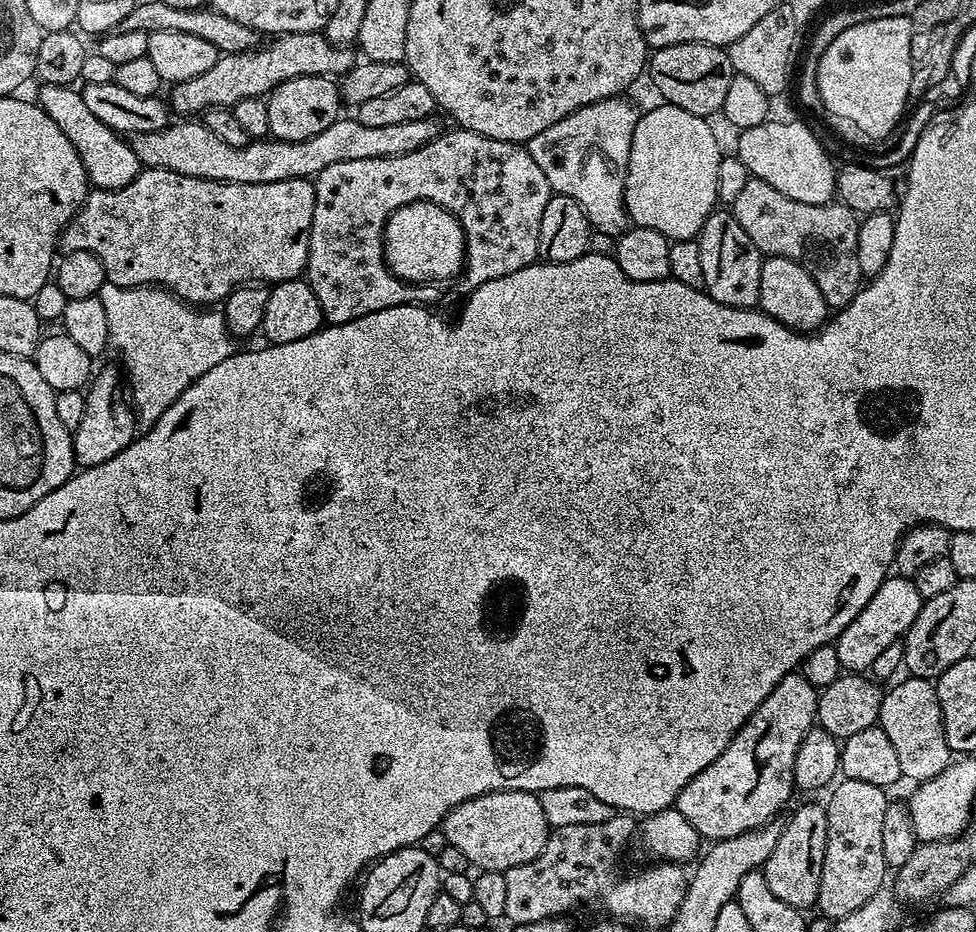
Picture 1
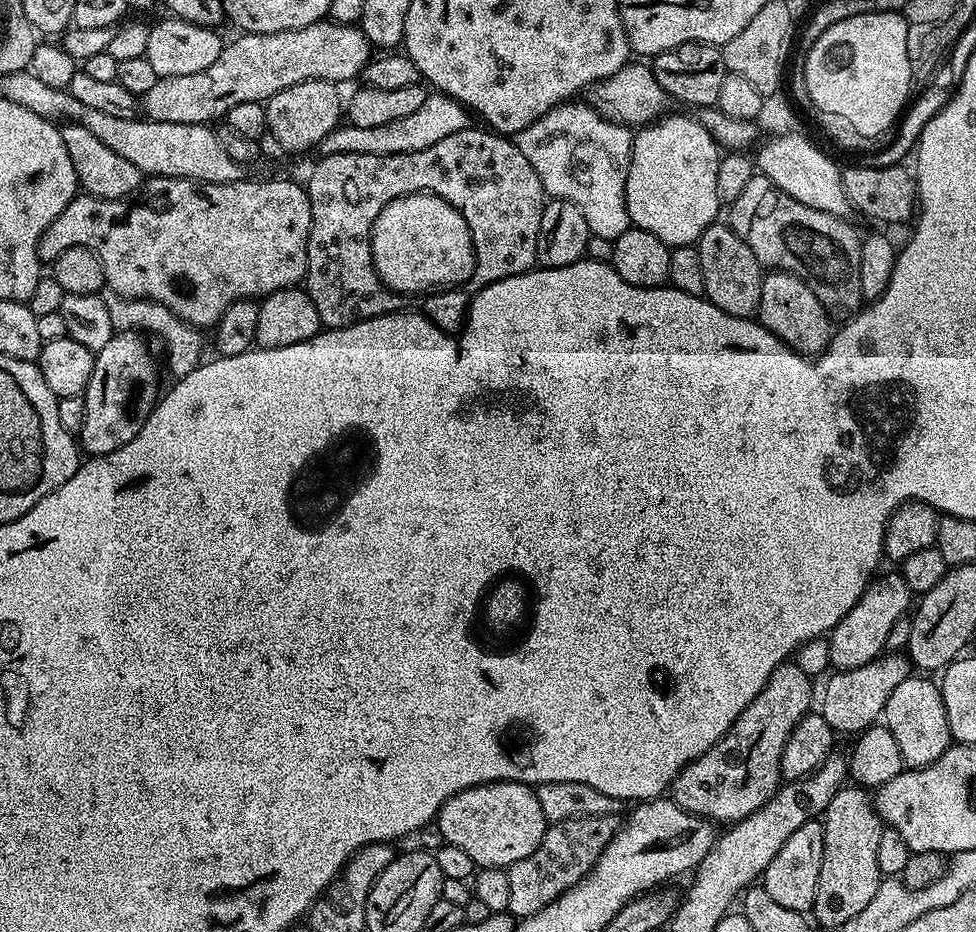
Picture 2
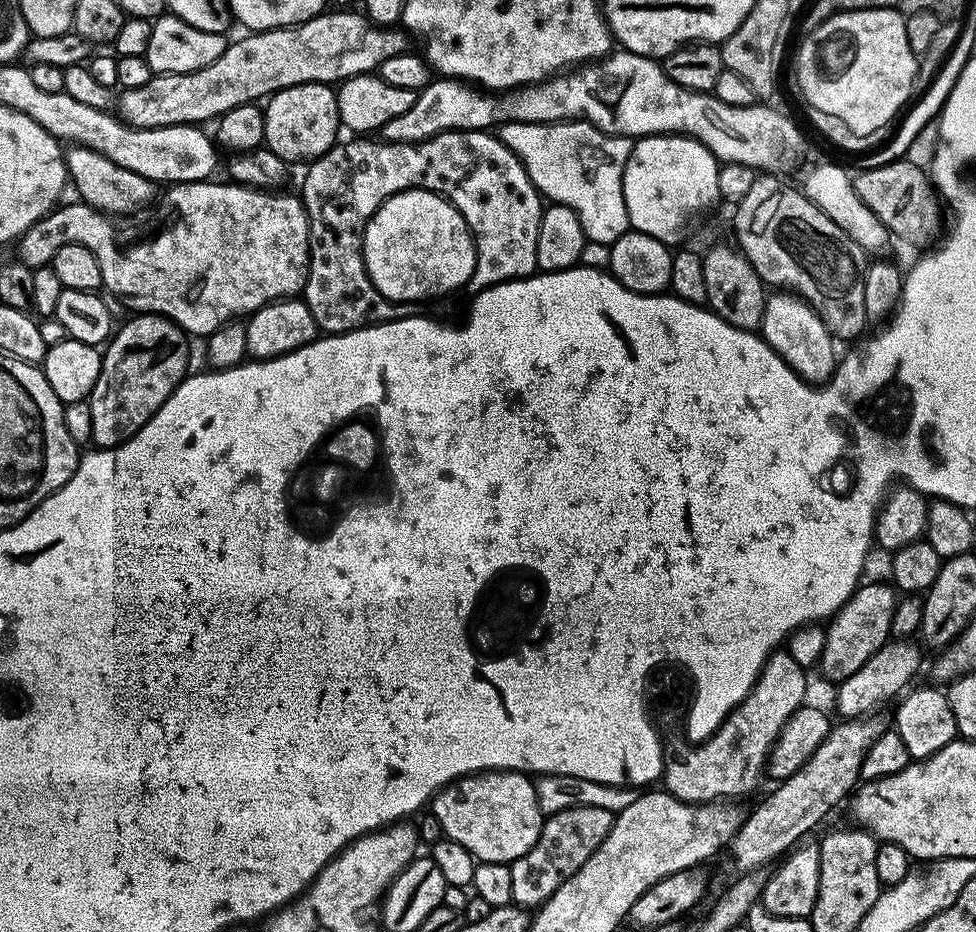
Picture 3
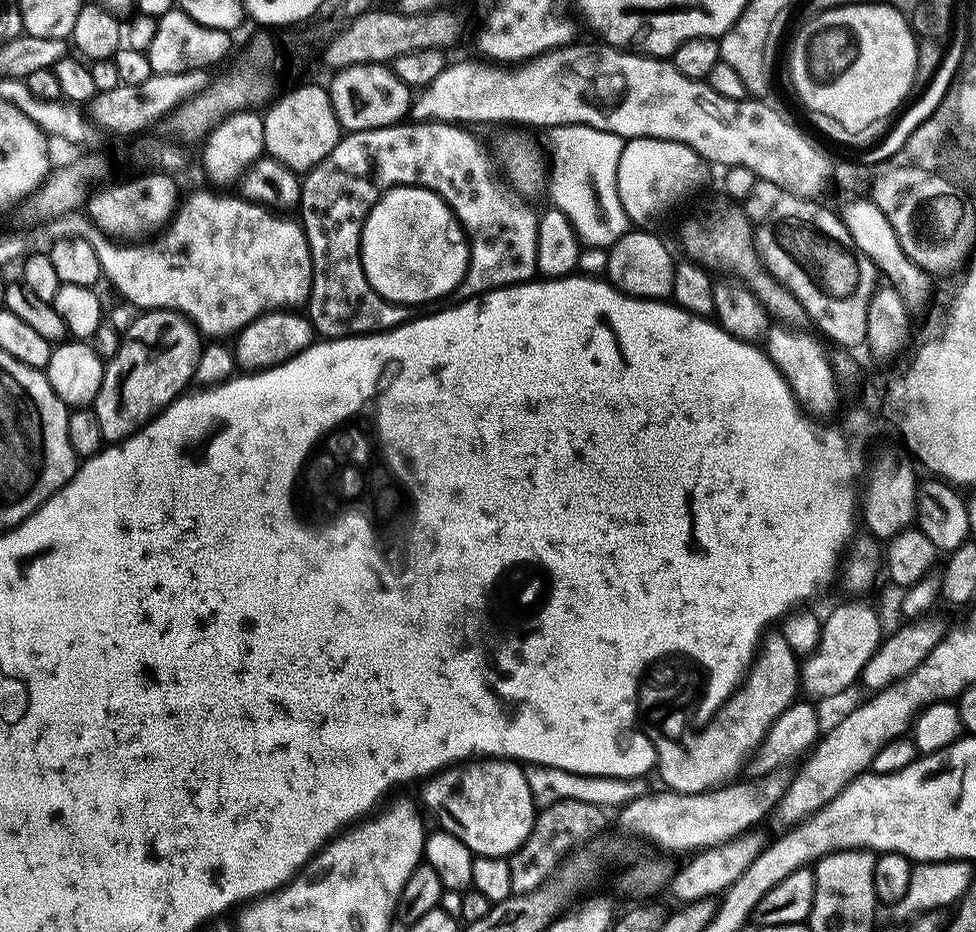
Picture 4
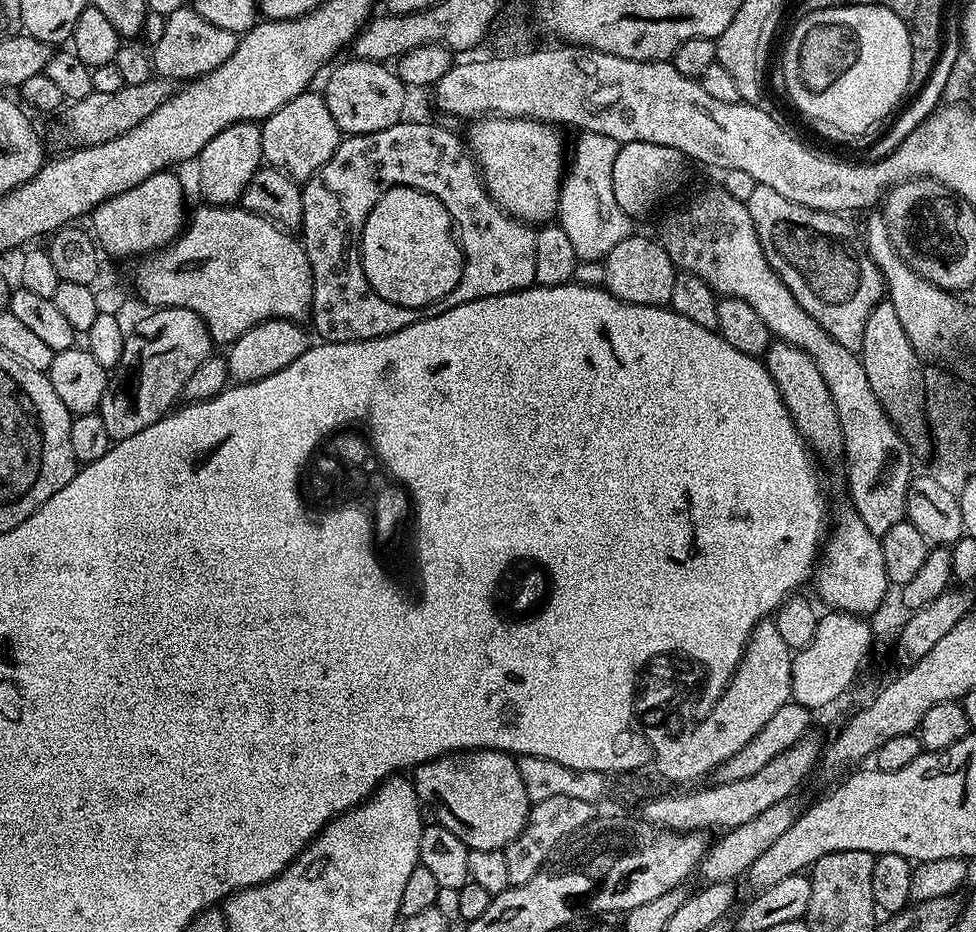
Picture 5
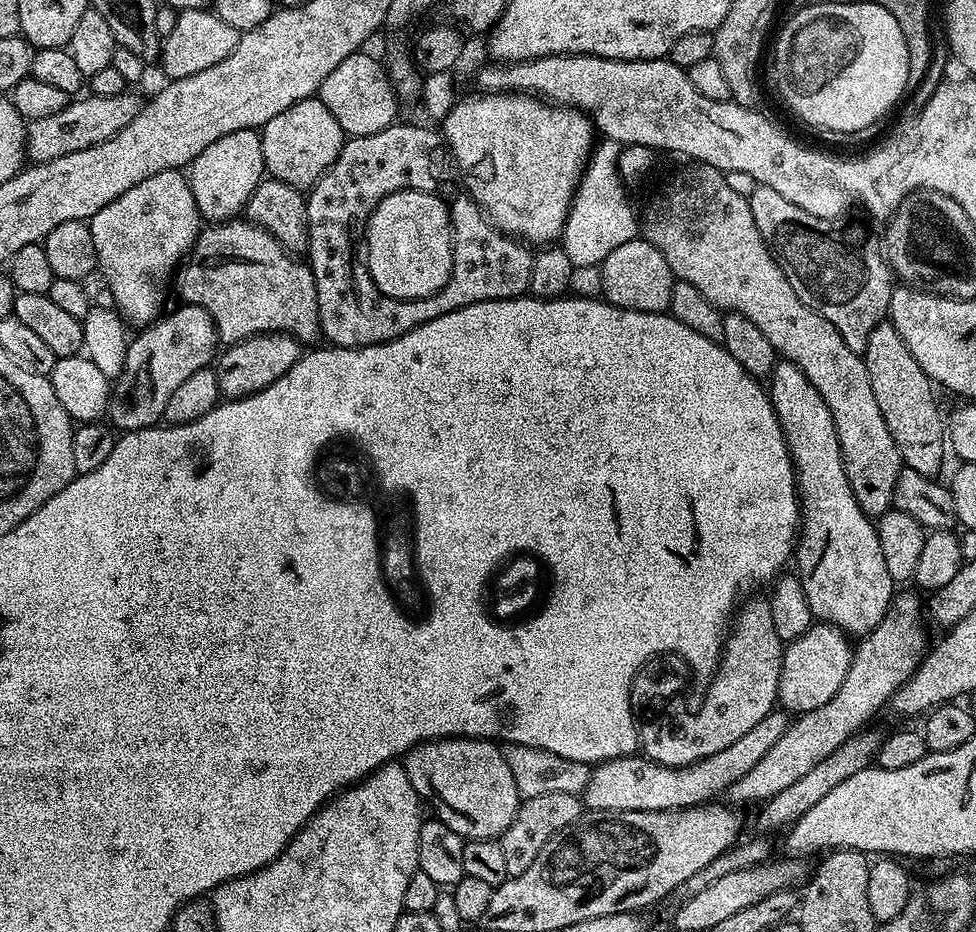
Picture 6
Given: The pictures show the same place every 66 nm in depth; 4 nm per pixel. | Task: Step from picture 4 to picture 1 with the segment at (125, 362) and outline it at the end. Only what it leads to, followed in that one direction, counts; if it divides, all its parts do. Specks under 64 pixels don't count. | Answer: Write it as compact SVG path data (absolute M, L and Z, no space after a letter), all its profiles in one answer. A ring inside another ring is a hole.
M104 368L93 375L86 388L84 401L86 410L82 414L82 422L78 430L72 433L72 449L77 465L81 469L93 468L102 462L110 462L114 454L126 450L133 440L137 439L138 421L136 413L129 401L120 397L120 384L122 388L122 376L119 371L112 368Z

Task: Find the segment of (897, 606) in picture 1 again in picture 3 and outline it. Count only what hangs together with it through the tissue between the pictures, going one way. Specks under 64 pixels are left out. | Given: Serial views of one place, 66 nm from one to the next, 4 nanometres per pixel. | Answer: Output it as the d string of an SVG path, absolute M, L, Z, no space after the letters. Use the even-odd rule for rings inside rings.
M864 582L841 606L839 612L831 617L826 628L826 646L819 667L824 668L825 674L833 682L850 678L854 670L861 668L883 644L889 643L897 603L898 592L891 583L868 584Z

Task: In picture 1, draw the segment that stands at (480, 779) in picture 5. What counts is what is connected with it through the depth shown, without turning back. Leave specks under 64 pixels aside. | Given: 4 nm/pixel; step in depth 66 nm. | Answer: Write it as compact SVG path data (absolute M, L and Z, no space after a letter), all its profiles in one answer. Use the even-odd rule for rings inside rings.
M487 792L451 808L444 815L442 833L447 847L462 850L469 865L480 872L502 872L517 868L542 854L550 829L535 792Z

